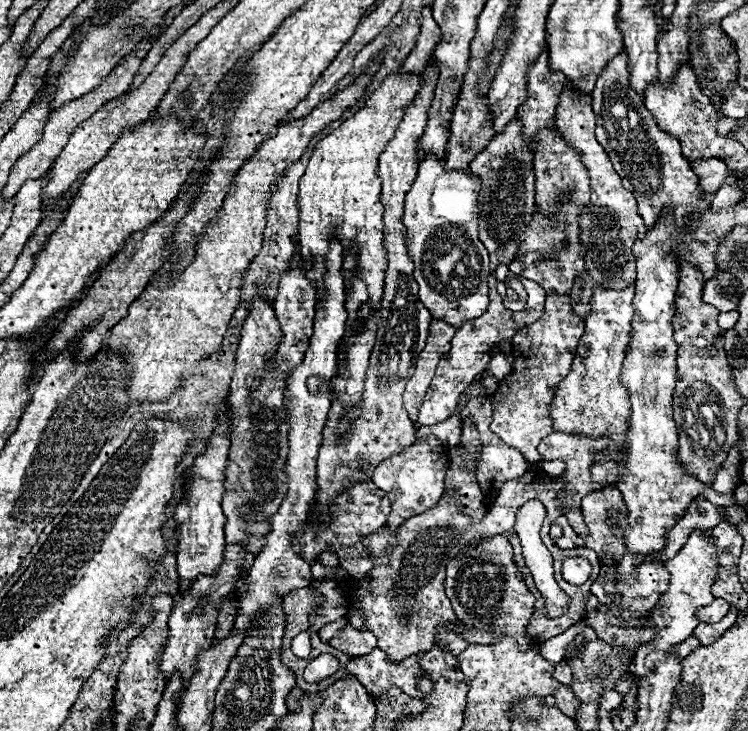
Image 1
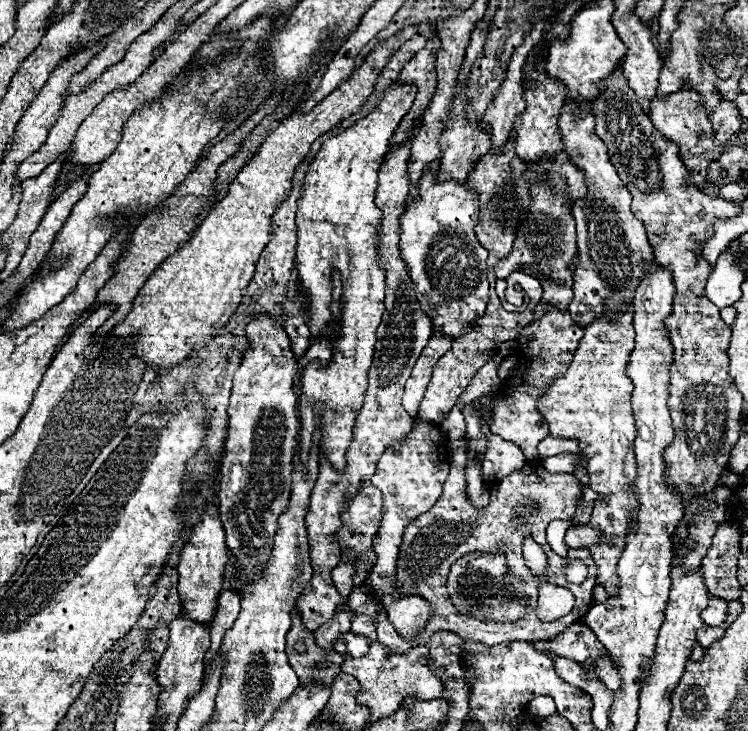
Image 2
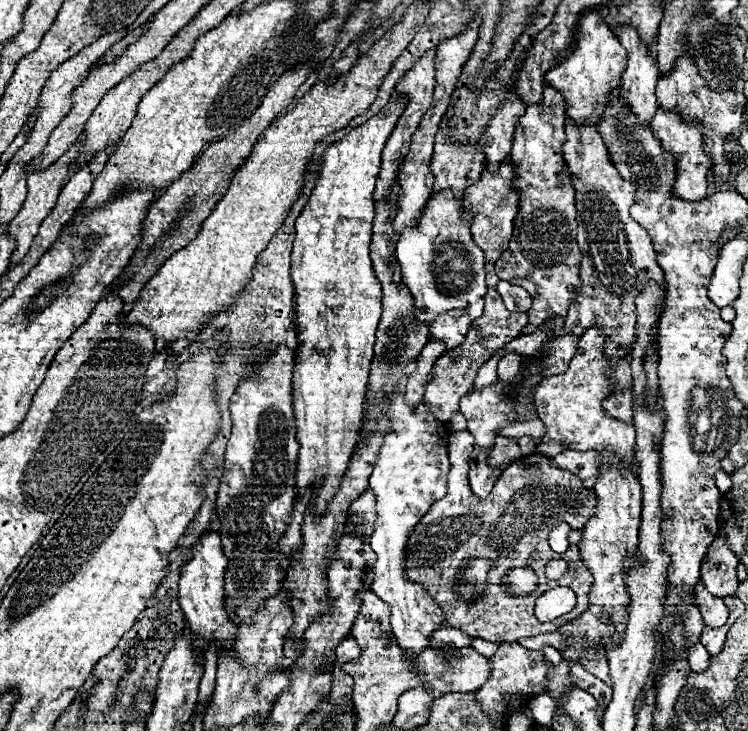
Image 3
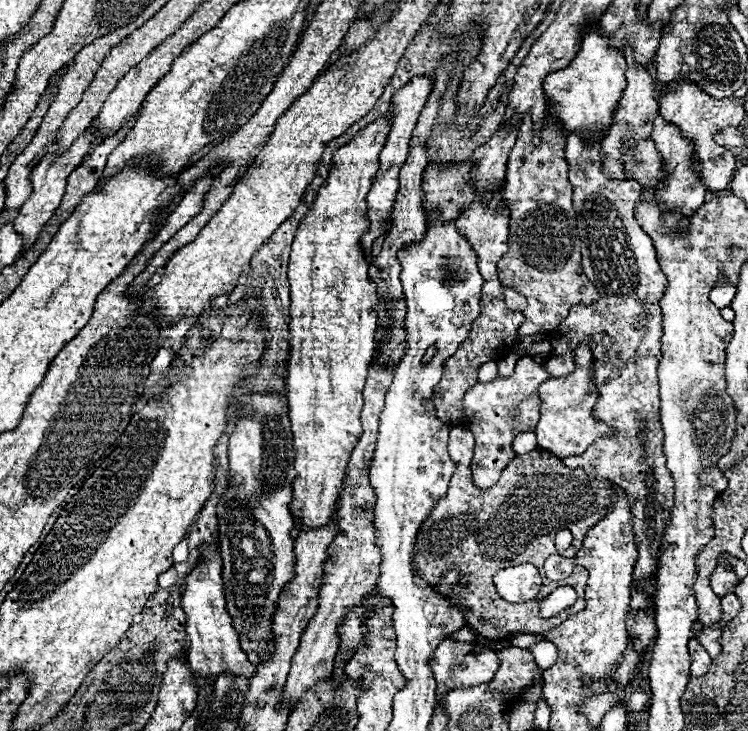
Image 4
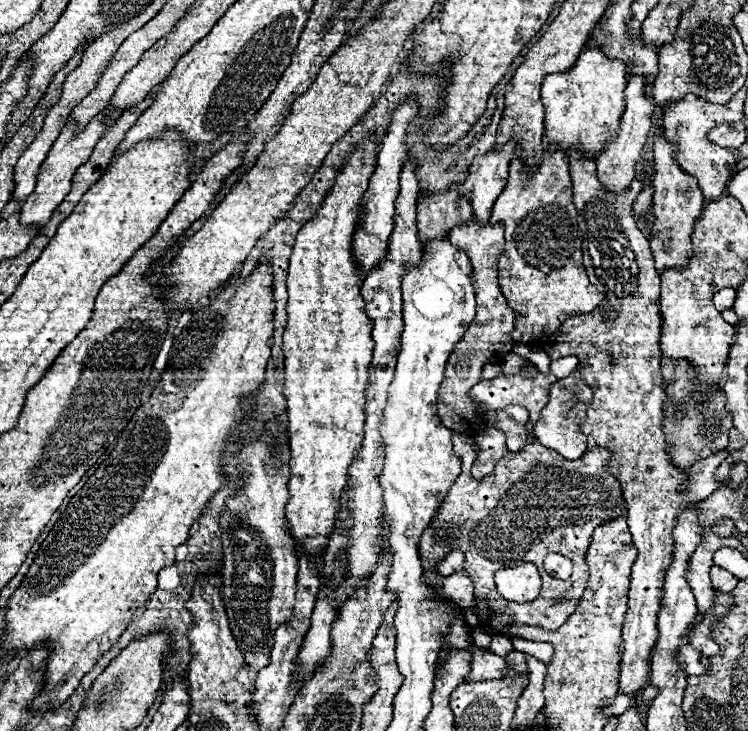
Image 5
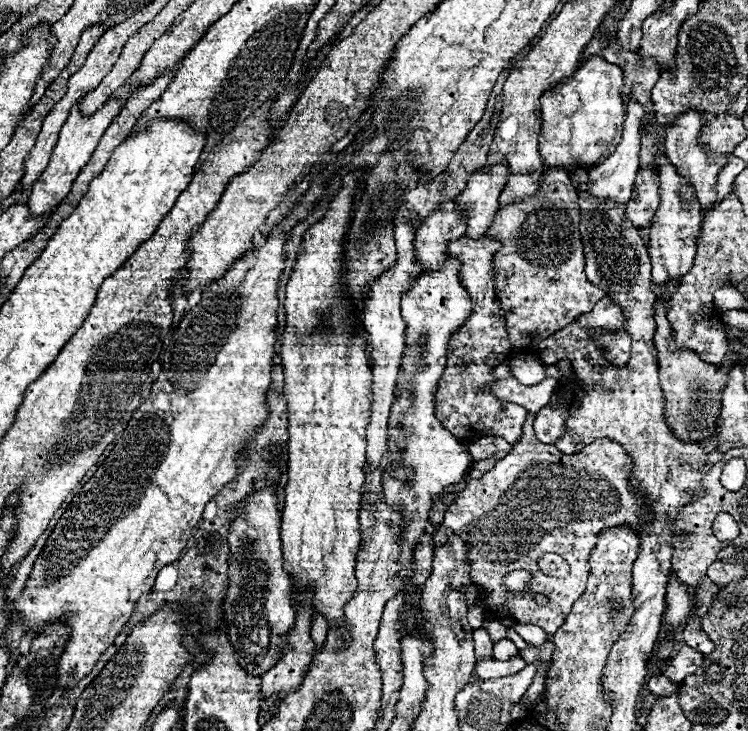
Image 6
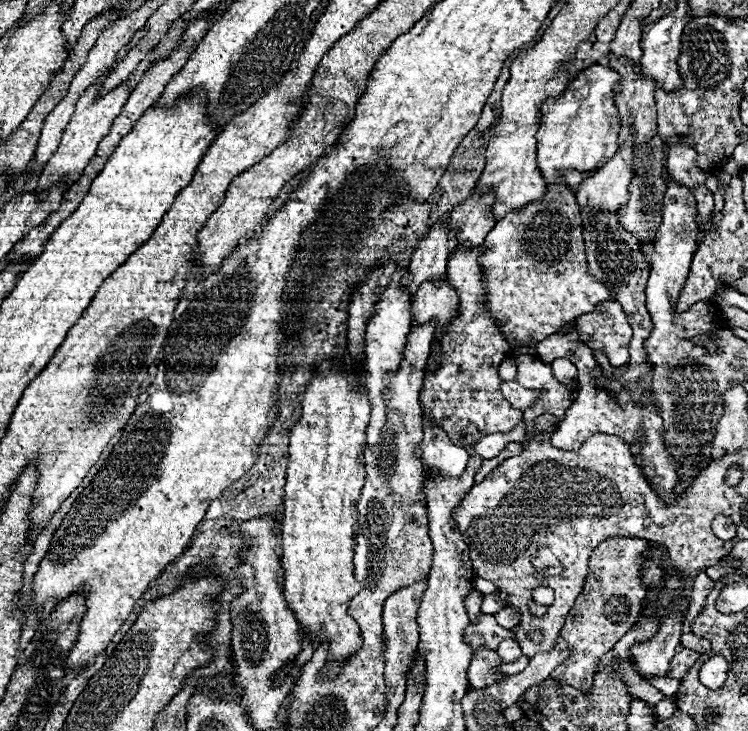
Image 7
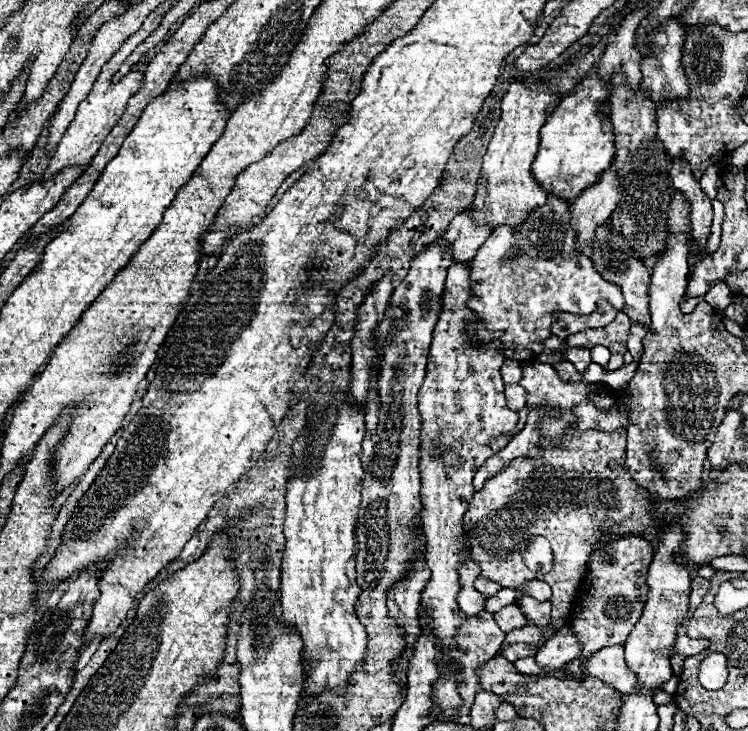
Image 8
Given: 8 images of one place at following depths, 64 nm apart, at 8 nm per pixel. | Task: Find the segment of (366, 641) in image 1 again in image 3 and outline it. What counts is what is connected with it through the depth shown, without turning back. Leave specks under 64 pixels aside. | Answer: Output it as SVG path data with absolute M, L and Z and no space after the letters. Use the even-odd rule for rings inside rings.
M348 638L348 640L342 640L338 646L336 646L336 662L340 664L346 664L348 660L352 660L360 657L360 646L356 644L356 640Z

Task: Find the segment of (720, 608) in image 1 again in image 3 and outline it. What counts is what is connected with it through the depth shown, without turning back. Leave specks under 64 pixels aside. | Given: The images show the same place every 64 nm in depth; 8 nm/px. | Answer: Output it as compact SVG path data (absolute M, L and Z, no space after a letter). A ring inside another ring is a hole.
M702 582L696 586L696 602L700 606L700 614L706 626L724 626L728 620L728 608L724 606L724 600L710 594Z

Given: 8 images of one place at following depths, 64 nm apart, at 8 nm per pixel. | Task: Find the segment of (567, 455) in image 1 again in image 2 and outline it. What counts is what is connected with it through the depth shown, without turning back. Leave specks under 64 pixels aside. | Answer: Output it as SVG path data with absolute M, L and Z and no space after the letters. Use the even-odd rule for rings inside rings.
M548 436L548 438L544 438L544 440L538 444L538 454L540 454L540 458L564 454L564 452L582 454L580 448L578 448L578 442L576 442L576 440L570 440L570 438L552 438L552 436Z

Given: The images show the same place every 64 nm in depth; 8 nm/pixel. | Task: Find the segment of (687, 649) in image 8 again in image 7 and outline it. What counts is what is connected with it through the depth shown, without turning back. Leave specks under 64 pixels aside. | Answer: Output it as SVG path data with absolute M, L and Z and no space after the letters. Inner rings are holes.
M682 630L682 638L680 638L680 644L682 648L688 648L688 650L694 650L694 652L708 652L710 650L710 642L700 638L700 636L694 636L692 632L688 630Z

